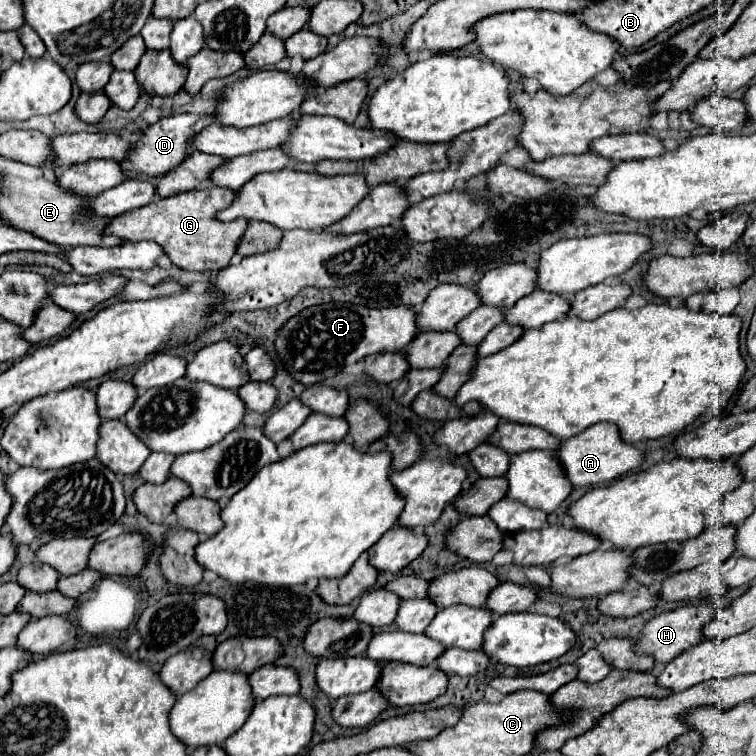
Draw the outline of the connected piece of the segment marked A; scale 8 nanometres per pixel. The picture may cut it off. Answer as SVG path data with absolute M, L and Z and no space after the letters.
M600 422L564 440L558 450L558 458L564 464L566 476L574 486L594 486L594 484L610 482L626 472L636 470L644 460L644 450L640 446L624 442L616 424Z

